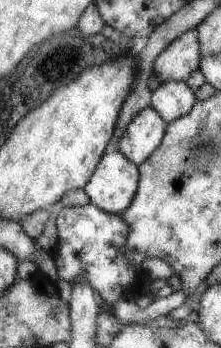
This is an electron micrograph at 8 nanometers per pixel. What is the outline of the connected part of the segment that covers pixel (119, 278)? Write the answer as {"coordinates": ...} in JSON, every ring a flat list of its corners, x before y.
{"coordinates":[[92,202,73,208,64,207,56,219,58,257,55,265,58,277,72,285,82,278,88,280,98,291,103,304,111,309,111,303,118,299,134,300,136,292,145,295,144,285,150,281,138,266,128,257,127,239,131,233,130,226,122,215,102,211]]}

